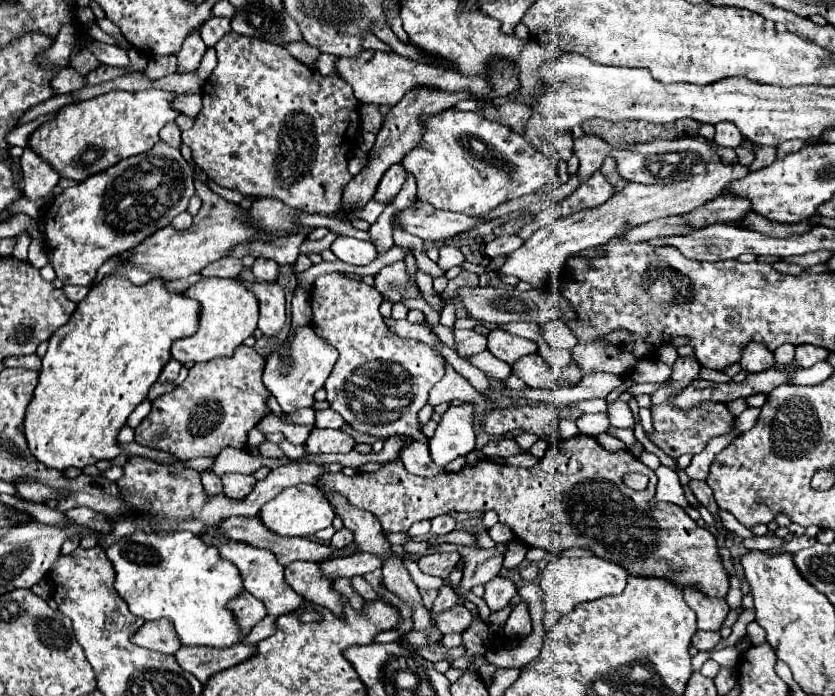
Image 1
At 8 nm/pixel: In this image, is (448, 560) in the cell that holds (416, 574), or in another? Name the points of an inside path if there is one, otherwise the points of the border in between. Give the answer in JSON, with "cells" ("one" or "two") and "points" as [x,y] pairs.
{"cells":"two","points":[[419,562],[420,571],[422,571],[422,573],[425,573],[426,575],[432,575],[434,577],[440,577],[440,579],[445,580]]}

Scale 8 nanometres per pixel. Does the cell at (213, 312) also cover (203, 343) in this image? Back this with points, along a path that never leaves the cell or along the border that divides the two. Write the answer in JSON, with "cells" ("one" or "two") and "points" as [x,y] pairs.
{"cells":"one","points":[[212,329]]}

